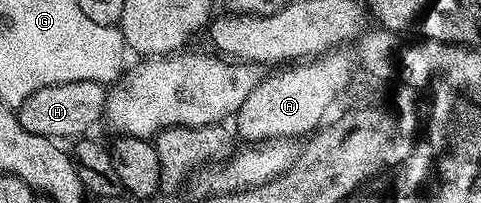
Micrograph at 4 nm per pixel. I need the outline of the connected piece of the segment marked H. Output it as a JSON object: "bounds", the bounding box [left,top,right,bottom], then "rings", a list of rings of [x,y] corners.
{"bounds":[17,81,106,139],"rings":[[[72,81],[43,87],[24,101],[17,113],[17,122],[27,131],[40,137],[62,139],[61,137],[80,138],[90,132],[89,128],[105,115],[106,86],[98,81]]]}

